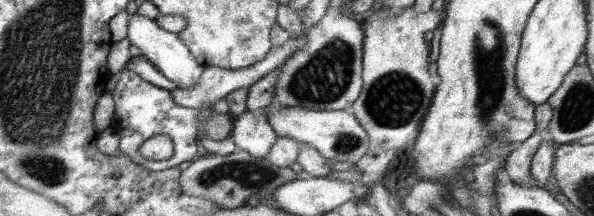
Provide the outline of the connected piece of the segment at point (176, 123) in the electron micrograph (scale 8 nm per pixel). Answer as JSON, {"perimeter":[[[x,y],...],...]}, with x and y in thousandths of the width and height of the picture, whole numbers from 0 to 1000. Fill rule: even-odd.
{"perimeter":[[[214,292],[207,310],[195,343],[200,352],[199,389],[187,426],[194,491],[190,528],[195,532],[190,588],[200,639],[197,694],[212,718],[224,755],[234,759],[251,792],[271,792],[298,769],[311,741],[320,741],[333,694],[333,676],[330,676],[330,648],[333,644],[330,625],[333,597],[332,509],[306,500],[290,463],[285,417],[242,380],[231,343],[214,315]],[[264,620],[276,620],[290,653],[290,722],[279,741],[244,736],[232,704],[232,690],[242,653]]]}

